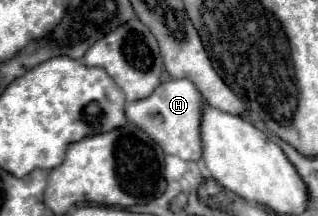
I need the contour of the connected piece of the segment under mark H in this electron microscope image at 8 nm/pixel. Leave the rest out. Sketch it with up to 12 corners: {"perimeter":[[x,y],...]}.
{"perimeter":[[189,80],[127,102],[127,120],[165,154],[201,158],[203,98]]}

